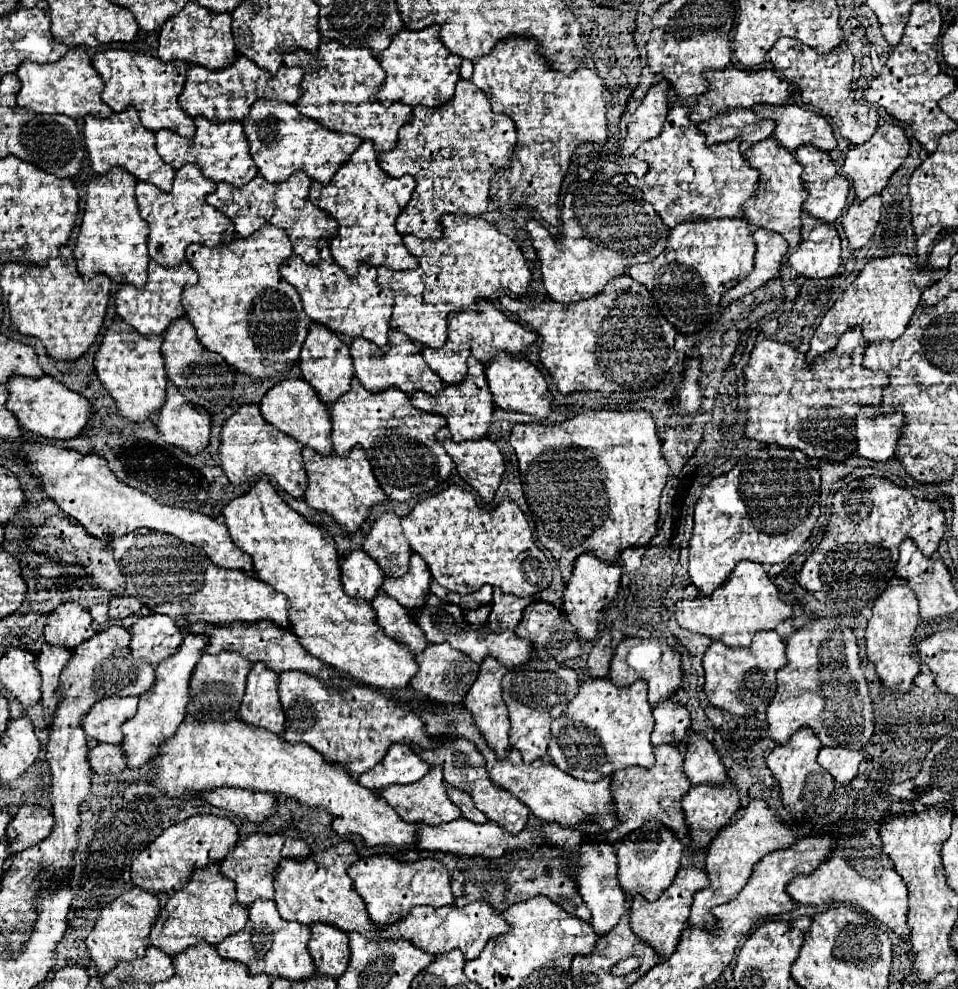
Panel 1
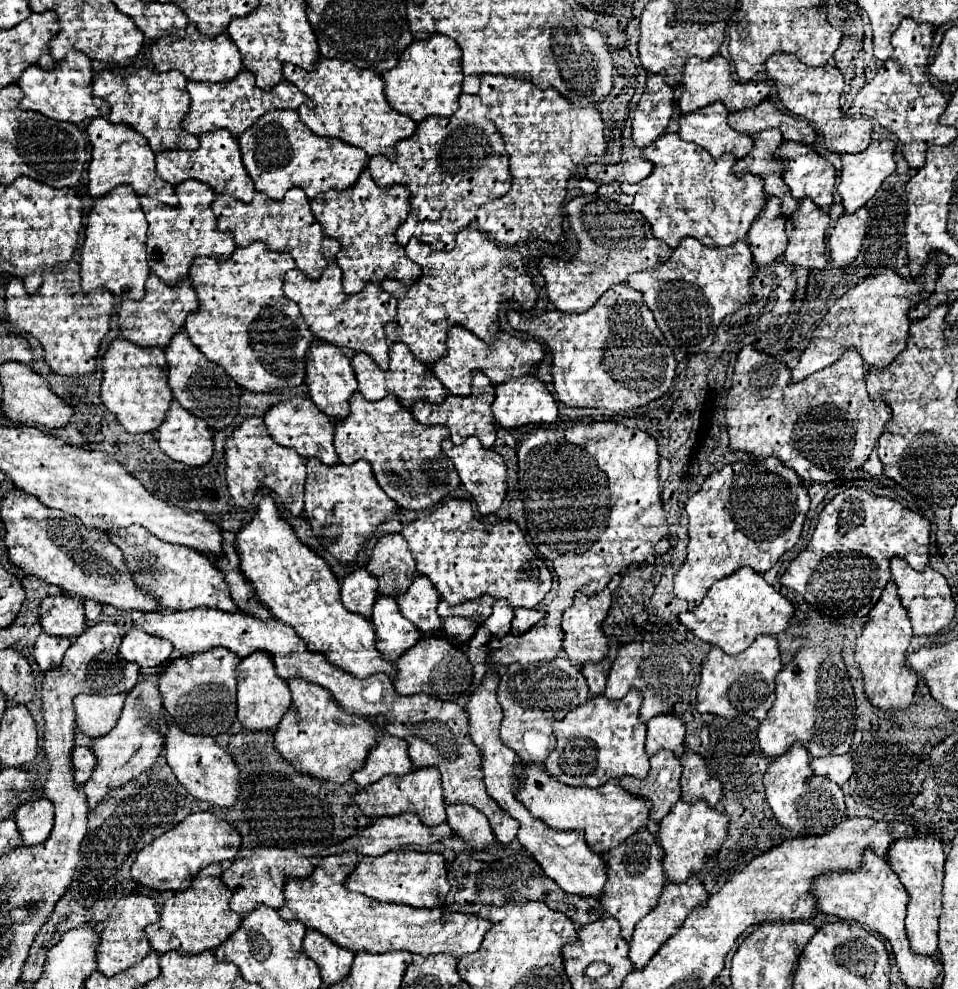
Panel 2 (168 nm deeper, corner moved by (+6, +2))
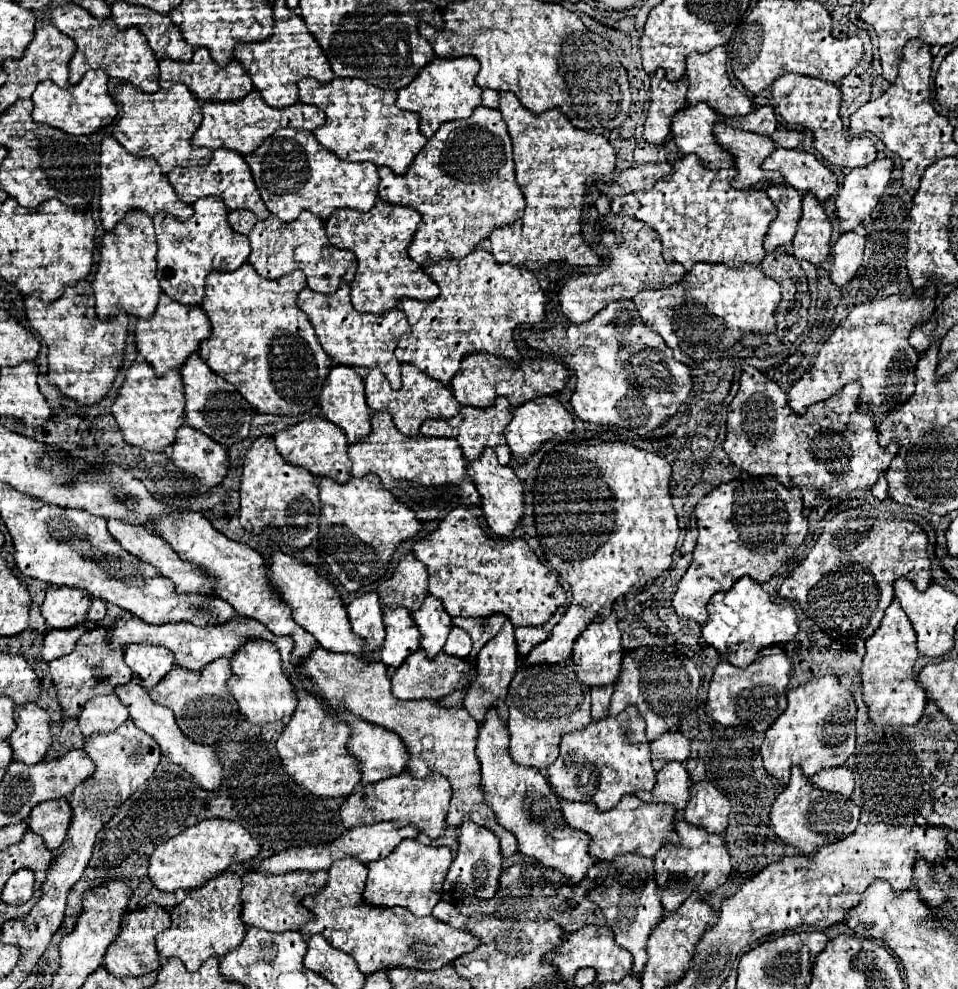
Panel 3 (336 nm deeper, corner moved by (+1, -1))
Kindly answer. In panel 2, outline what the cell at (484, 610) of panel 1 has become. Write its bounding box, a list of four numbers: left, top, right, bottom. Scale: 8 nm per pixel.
[442,617,476,643]

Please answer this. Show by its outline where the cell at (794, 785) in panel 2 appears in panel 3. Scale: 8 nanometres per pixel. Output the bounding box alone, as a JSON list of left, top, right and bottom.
[771,766,859,854]

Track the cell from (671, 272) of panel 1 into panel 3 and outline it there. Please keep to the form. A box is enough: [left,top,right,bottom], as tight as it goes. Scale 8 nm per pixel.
[633,262,779,372]

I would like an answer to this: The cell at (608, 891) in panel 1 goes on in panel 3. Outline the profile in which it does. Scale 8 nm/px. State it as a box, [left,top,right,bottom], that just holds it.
[477,708,595,882]

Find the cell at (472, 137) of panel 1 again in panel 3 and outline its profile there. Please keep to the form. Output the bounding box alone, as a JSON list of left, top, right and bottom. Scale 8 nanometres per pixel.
[379,106,525,266]

